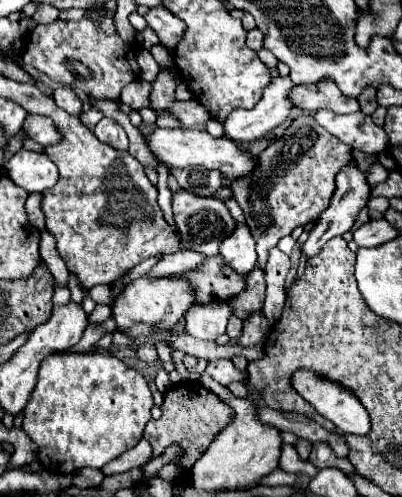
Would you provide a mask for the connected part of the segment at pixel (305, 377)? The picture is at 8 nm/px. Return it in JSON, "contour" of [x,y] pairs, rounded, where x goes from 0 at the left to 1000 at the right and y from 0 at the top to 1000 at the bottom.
{"contour":[[[746,744],[726,761],[731,781],[766,805],[791,833],[826,845],[846,865],[876,873],[915,873],[920,841],[891,801],[846,773],[806,765],[771,744]]]}

